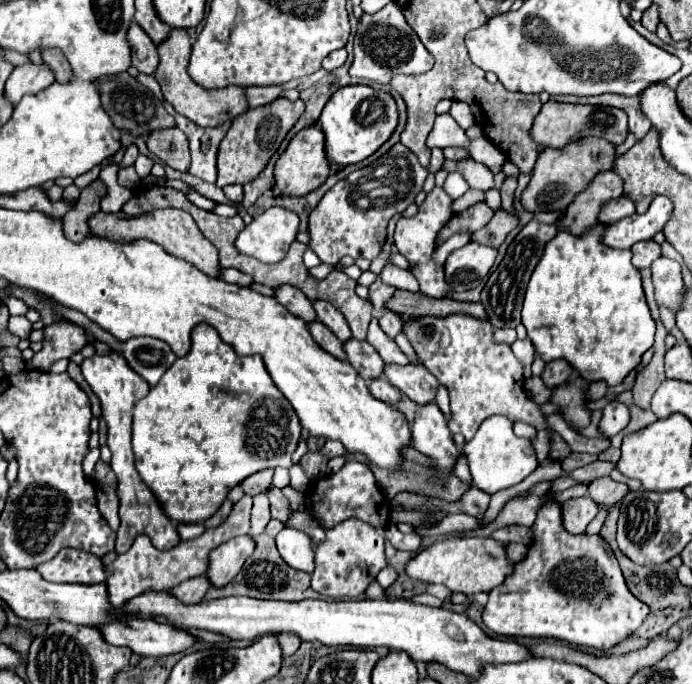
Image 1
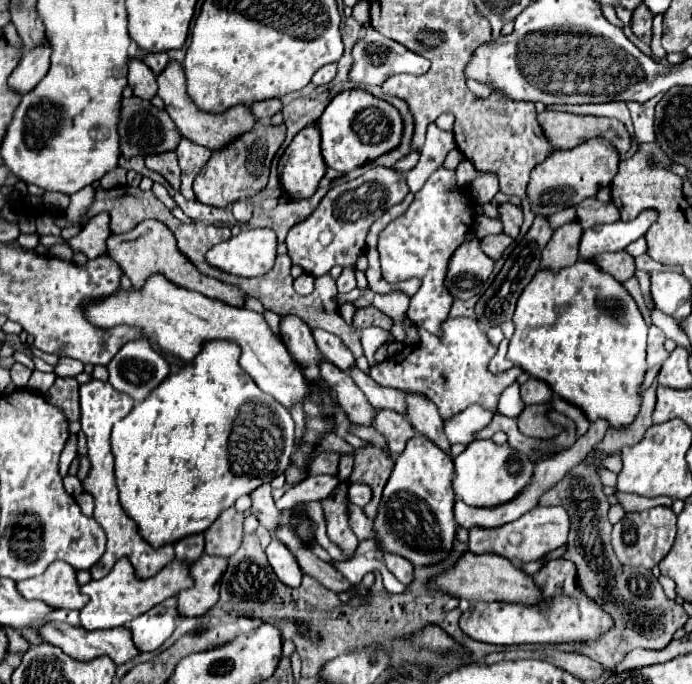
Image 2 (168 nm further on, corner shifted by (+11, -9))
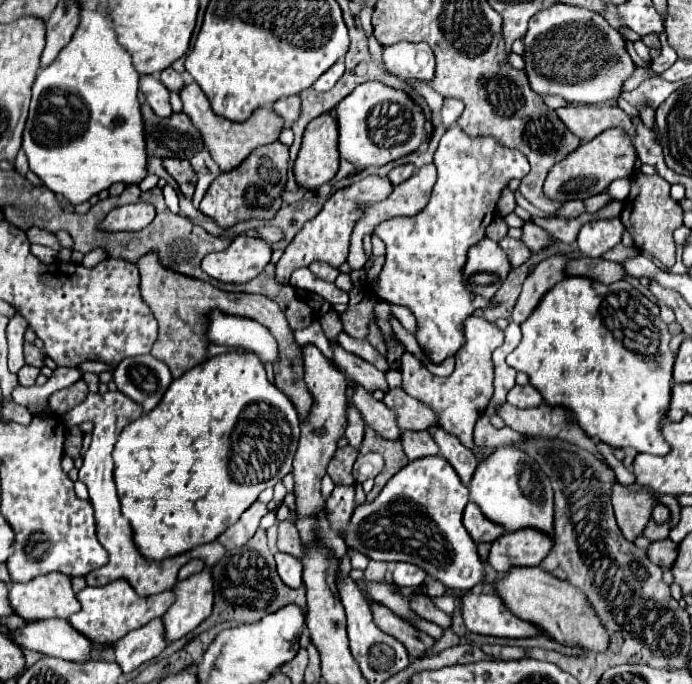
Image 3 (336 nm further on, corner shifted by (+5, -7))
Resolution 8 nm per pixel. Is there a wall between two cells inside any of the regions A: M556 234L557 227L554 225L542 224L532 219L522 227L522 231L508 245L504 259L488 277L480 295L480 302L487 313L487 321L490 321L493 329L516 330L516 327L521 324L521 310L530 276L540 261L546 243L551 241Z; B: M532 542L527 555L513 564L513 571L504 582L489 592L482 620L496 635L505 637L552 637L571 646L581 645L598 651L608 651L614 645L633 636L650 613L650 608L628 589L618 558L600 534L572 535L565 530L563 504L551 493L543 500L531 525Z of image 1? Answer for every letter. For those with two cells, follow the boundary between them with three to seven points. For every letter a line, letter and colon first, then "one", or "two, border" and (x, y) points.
A: one
B: one

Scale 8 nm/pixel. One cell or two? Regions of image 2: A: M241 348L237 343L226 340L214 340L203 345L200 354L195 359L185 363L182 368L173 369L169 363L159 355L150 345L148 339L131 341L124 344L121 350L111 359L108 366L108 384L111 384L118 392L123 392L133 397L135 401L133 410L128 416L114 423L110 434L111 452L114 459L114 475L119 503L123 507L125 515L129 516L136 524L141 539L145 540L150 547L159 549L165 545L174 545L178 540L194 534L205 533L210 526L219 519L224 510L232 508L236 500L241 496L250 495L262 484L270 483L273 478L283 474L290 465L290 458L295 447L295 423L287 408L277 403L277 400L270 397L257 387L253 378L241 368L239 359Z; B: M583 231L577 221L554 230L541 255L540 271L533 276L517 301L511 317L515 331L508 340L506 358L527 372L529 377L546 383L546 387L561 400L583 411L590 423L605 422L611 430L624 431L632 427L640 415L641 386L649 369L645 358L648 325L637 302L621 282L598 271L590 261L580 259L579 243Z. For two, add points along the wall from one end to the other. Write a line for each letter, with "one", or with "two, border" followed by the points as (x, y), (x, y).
A: two, border (173, 369), (144, 399), (135, 403)
B: two, border (580, 259), (571, 266), (563, 267), (555, 273), (549, 270), (540, 271)

